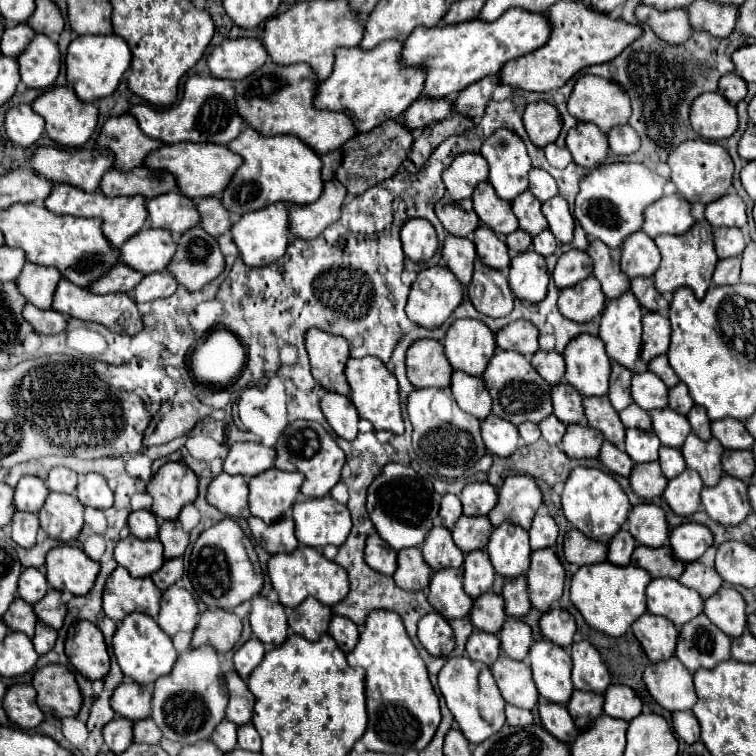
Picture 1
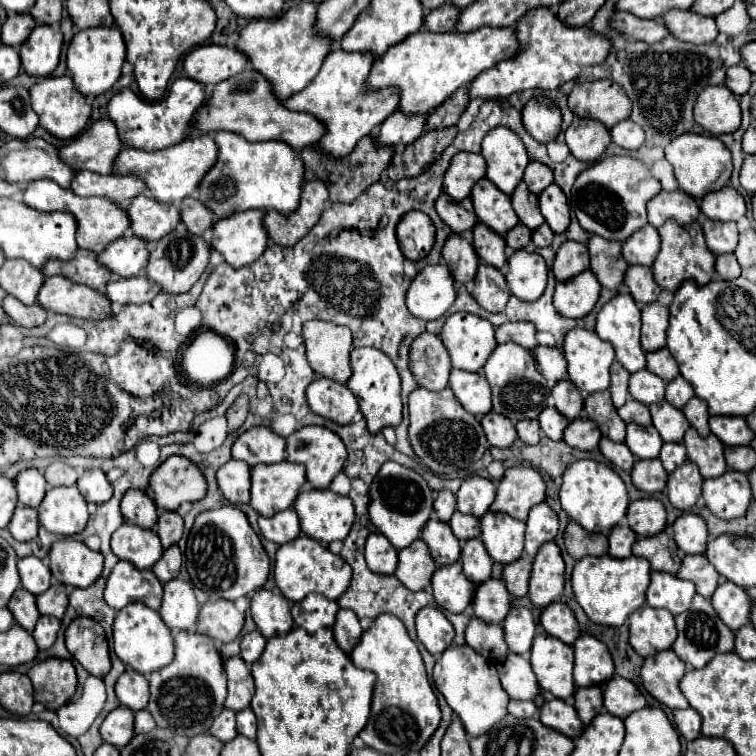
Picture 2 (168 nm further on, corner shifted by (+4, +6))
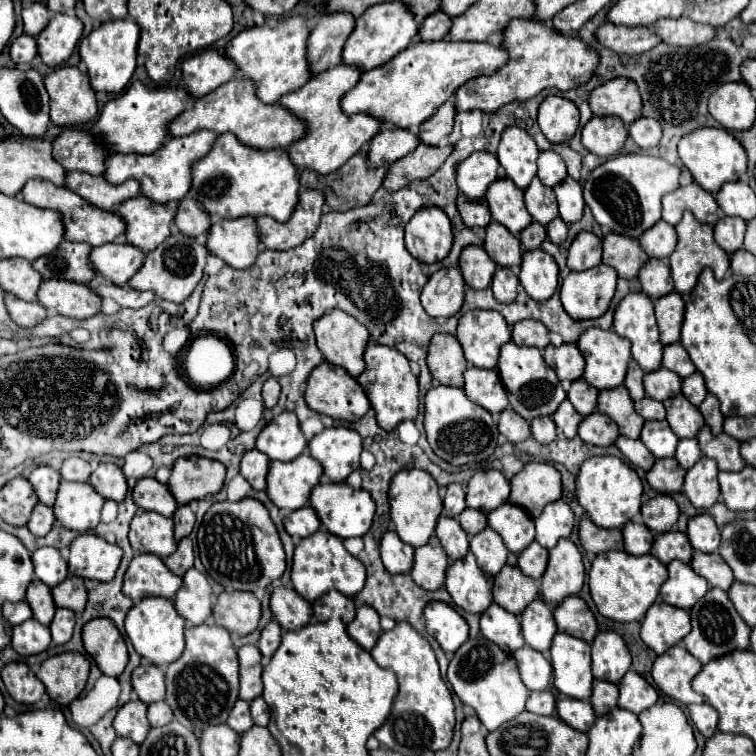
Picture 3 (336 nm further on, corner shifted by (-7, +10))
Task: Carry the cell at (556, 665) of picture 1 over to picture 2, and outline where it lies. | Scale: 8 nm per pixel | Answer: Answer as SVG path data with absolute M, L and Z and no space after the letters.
M541 632L533 640L531 666L541 690L551 692L559 700L571 700L575 690L571 646L547 632Z

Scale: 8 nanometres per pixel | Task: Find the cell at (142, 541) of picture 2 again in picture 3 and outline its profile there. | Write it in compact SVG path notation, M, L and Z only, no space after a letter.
M138 512L130 522L130 544L140 554L170 556L176 550L172 520L156 512Z

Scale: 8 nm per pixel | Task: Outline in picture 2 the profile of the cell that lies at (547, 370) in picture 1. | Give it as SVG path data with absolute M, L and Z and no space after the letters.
M537 346L531 350L537 370L551 382L559 382L567 378L567 362L565 356L557 348L547 348L547 346Z

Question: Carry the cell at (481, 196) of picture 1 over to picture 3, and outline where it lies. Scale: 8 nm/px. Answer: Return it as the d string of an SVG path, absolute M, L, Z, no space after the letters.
M508 178L494 180L486 190L486 200L492 218L506 226L514 236L518 236L532 222L532 216L524 206L524 192Z

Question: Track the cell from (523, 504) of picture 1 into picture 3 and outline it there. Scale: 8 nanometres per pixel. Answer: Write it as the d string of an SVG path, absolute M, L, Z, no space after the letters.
M528 462L520 474L510 480L508 502L524 508L534 520L542 508L562 496L560 472L546 462Z

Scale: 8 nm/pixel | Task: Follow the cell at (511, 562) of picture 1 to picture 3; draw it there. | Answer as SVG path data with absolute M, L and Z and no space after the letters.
M508 502L488 514L488 526L502 536L504 546L516 556L534 540L534 520L526 510Z

